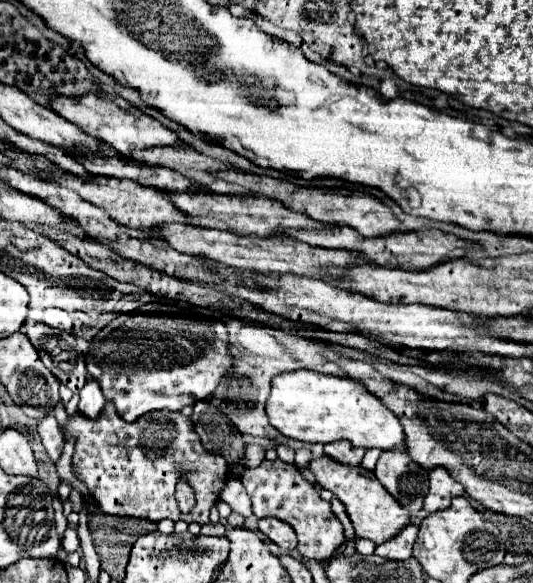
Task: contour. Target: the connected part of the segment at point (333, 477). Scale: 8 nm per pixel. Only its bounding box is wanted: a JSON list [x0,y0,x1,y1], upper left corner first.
[308,454,410,544]

